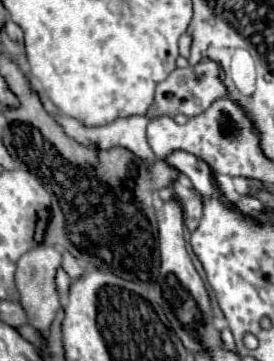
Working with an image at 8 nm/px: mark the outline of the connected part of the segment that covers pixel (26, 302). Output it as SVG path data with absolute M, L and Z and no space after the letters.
M38 245L36 249L28 251L26 255L20 257L18 261L18 269L16 269L16 285L20 291L20 303L28 313L28 321L42 333L48 335L48 327L56 315L56 311L60 309L60 301L58 301L58 293L54 287L54 273L56 267L60 267L60 251L48 245Z

